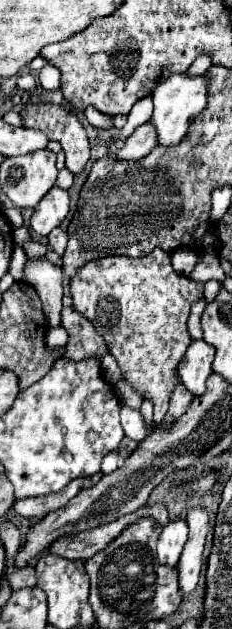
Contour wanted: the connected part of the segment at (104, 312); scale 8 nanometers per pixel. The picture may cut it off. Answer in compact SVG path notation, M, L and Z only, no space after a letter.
M157 247L149 255L139 259L103 257L97 261L89 261L71 277L69 285L75 309L93 323L99 335L103 335L105 343L111 347L111 355L117 359L121 367L123 379L131 383L137 391L141 391L143 397L149 397L153 401L155 423L161 423L169 409L169 399L173 395L175 383L179 381L179 377L175 375L177 365L191 343L191 335L187 331L189 309L195 301L203 297L203 283L179 275L171 265L171 255Z

